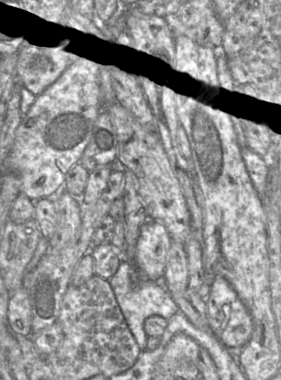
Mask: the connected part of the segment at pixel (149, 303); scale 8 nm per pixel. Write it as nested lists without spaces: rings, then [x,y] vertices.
[[[128,259],[121,262],[117,272],[108,281],[138,346],[141,350],[146,350],[148,335],[144,330],[144,321],[153,315],[159,315],[168,320],[178,312],[178,305],[161,281],[141,277],[135,265]]]

